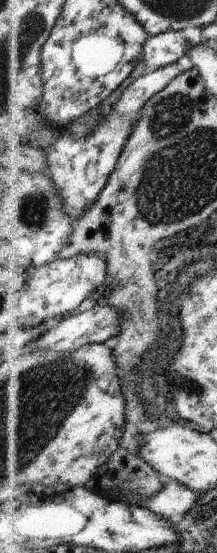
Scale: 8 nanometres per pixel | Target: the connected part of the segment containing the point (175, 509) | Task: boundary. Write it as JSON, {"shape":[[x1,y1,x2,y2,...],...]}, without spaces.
{"shape":[[167,479,166,484,159,494,141,500,141,504,177,524,181,518,191,514,189,510,195,506,199,496,179,481]]}

